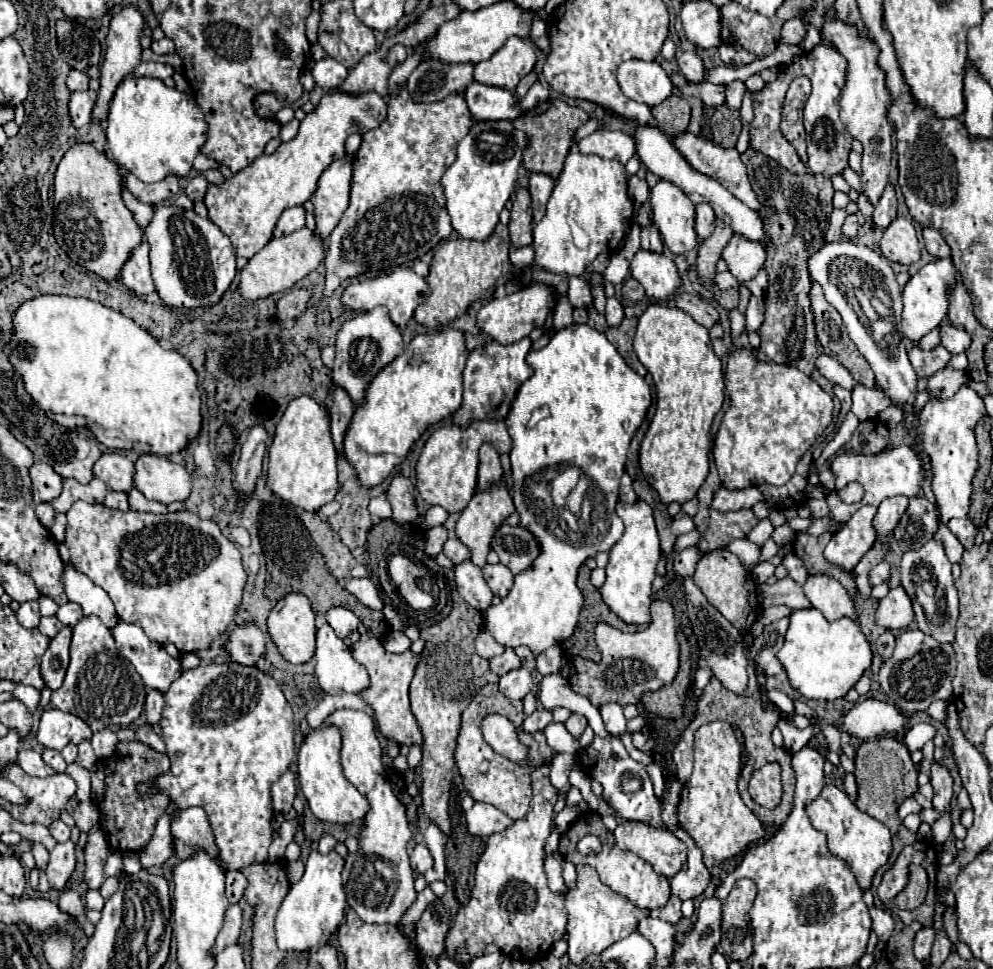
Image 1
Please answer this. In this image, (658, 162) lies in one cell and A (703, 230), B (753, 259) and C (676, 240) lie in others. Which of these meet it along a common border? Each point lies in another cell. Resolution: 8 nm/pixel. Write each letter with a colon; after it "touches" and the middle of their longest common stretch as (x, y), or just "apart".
A: touches (709, 205)
B: touches (749, 240)
C: touches (680, 188)

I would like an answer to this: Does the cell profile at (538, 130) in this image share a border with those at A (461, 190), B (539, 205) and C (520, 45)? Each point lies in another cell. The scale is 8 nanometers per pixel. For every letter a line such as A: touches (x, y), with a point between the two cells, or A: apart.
A: touches (525, 137)
B: touches (543, 173)
C: apart

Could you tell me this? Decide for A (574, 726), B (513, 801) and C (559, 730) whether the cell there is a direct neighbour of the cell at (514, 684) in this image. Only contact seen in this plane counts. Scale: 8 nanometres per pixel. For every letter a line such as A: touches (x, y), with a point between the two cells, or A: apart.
A: apart
B: touches (505, 695)
C: apart

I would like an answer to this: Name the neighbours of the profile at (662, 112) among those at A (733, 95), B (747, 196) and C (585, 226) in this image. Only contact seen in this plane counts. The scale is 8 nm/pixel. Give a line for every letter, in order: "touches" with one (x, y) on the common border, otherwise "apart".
A: apart
B: touches (678, 134)
C: apart

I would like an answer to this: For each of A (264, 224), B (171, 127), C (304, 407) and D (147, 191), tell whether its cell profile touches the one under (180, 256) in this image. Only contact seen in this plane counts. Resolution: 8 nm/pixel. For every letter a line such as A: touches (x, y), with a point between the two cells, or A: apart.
A: touches (225, 235)
B: apart
C: apart
D: touches (164, 202)

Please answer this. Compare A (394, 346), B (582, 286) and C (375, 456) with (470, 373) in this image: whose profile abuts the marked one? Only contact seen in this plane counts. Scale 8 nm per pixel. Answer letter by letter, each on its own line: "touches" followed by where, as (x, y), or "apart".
A: apart
B: apart
C: touches (462, 385)

